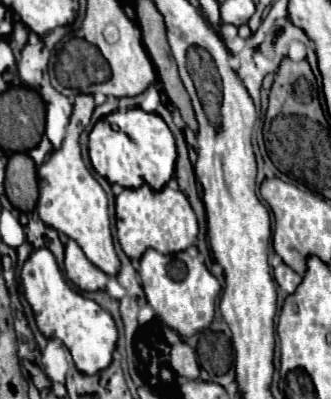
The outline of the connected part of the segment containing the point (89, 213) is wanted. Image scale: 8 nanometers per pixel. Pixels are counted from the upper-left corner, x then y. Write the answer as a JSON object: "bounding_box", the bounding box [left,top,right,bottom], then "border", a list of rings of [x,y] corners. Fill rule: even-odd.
{"bounding_box":[37,94,119,276],"border":[[[77,94],[73,102],[73,114],[71,122],[67,126],[67,134],[63,140],[61,150],[55,150],[49,160],[45,160],[37,168],[39,176],[39,202],[37,212],[39,218],[53,230],[63,232],[71,240],[75,240],[89,262],[93,262],[99,270],[103,270],[107,276],[117,276],[119,270],[119,258],[113,248],[113,236],[111,236],[111,224],[109,224],[109,212],[107,212],[107,196],[99,182],[91,176],[87,170],[81,150],[79,150],[79,134],[83,132],[83,122],[91,122],[91,114],[95,110],[95,100],[91,94]]]}

